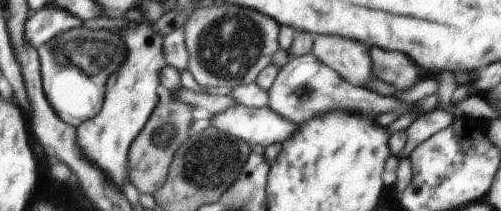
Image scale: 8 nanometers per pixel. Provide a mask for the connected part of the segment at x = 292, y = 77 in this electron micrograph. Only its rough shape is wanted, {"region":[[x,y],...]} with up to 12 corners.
{"region":[[289,57],[266,106],[297,125],[341,110],[367,116],[417,103],[365,91],[315,59]]}

